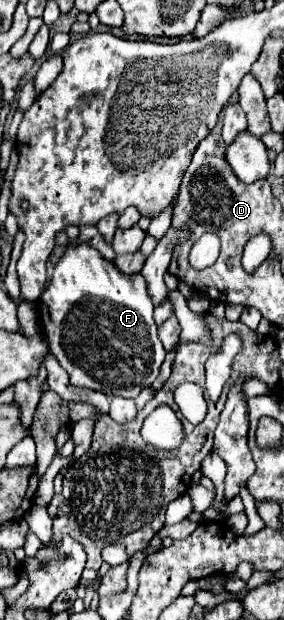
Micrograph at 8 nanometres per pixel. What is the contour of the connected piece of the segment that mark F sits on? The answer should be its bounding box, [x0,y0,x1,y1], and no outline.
[40,243,166,397]

